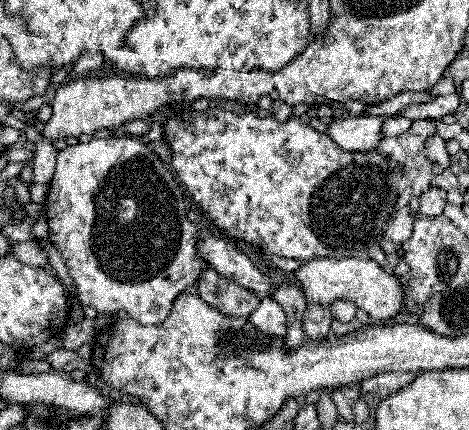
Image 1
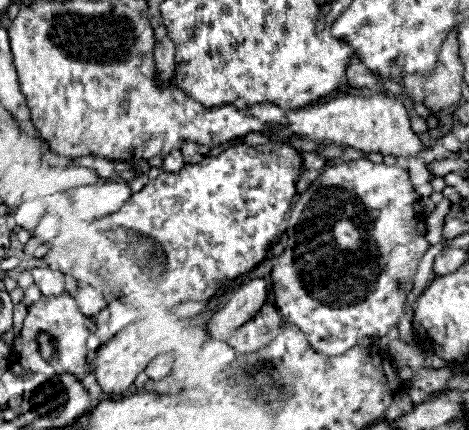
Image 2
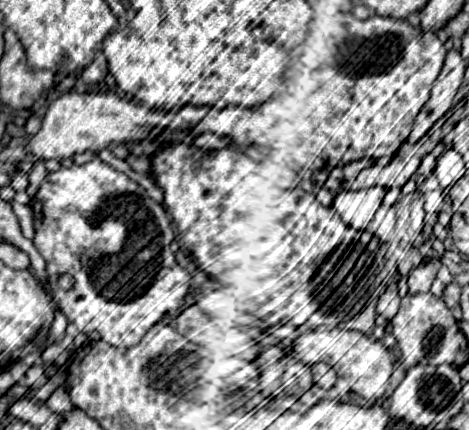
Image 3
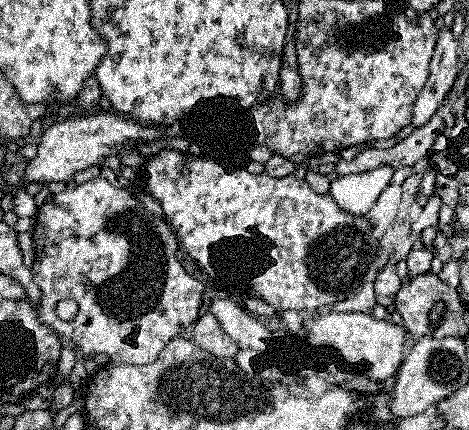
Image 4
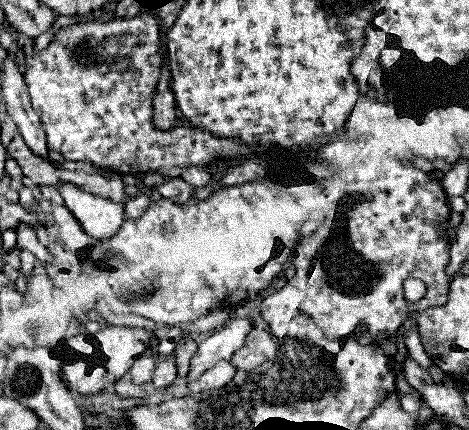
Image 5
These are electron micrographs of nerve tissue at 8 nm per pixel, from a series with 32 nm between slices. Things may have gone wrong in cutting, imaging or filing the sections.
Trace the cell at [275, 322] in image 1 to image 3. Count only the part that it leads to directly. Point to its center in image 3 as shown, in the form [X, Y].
[237, 372]

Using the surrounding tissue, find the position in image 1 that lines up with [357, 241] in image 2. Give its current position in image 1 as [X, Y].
[115, 219]

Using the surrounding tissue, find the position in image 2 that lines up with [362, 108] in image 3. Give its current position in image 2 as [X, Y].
[93, 97]

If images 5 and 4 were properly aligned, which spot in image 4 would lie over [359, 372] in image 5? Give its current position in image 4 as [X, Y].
[122, 394]

